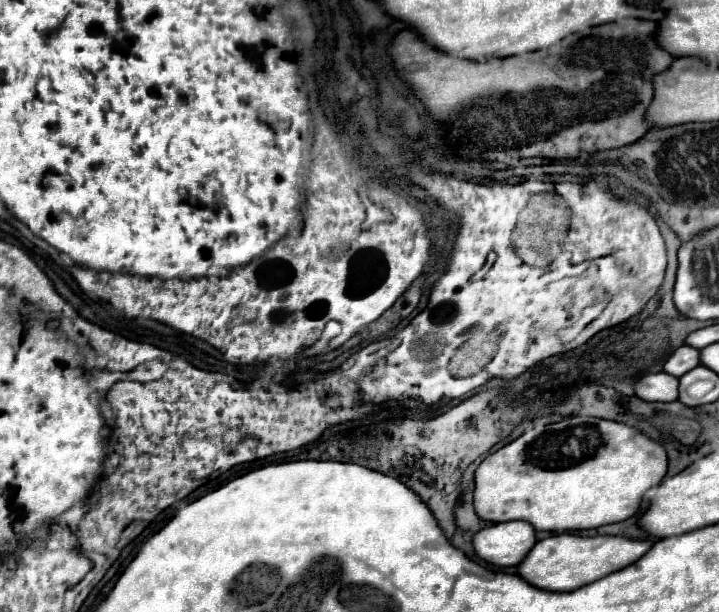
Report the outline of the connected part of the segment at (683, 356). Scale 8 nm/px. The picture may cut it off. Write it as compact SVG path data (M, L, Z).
M682 345L668 357L668 361L664 363L664 371L674 377L682 377L684 373L692 371L698 365L700 365L700 351L690 345Z

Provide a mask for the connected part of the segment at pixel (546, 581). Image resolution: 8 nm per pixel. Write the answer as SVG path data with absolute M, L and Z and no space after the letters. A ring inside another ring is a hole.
M572 533L552 535L538 541L526 559L520 563L520 577L530 585L542 587L546 591L574 591L592 581L598 581L630 563L638 561L652 547L646 539L628 539L614 535L596 535L596 537L580 537Z

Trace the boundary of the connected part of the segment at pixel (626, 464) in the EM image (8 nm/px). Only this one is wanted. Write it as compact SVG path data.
M552 413L536 417L524 435L488 455L480 463L474 477L474 507L478 517L484 521L504 523L522 519L532 523L536 532L596 529L600 525L626 521L636 515L642 509L646 493L656 487L666 473L668 455L664 445L650 439L640 429L598 417L564 417Z

